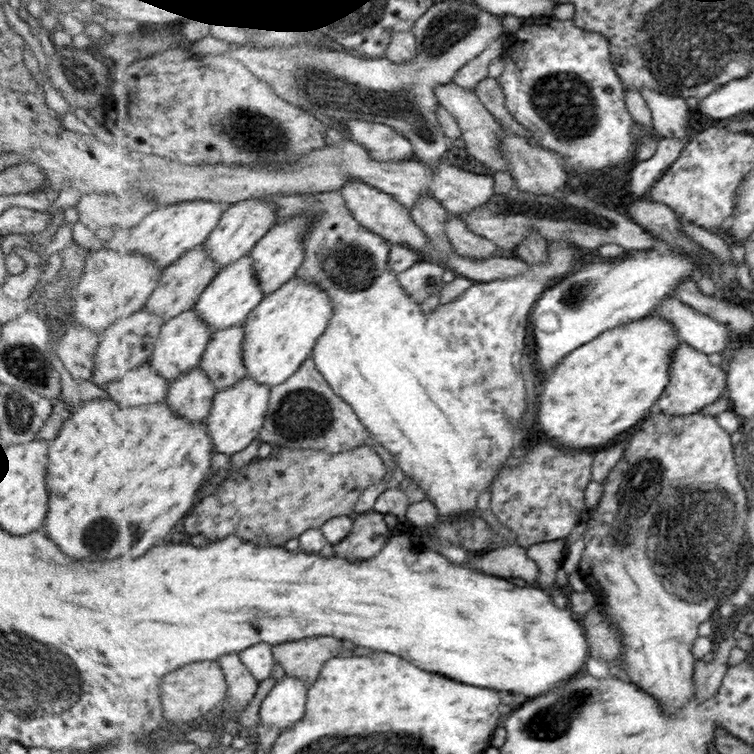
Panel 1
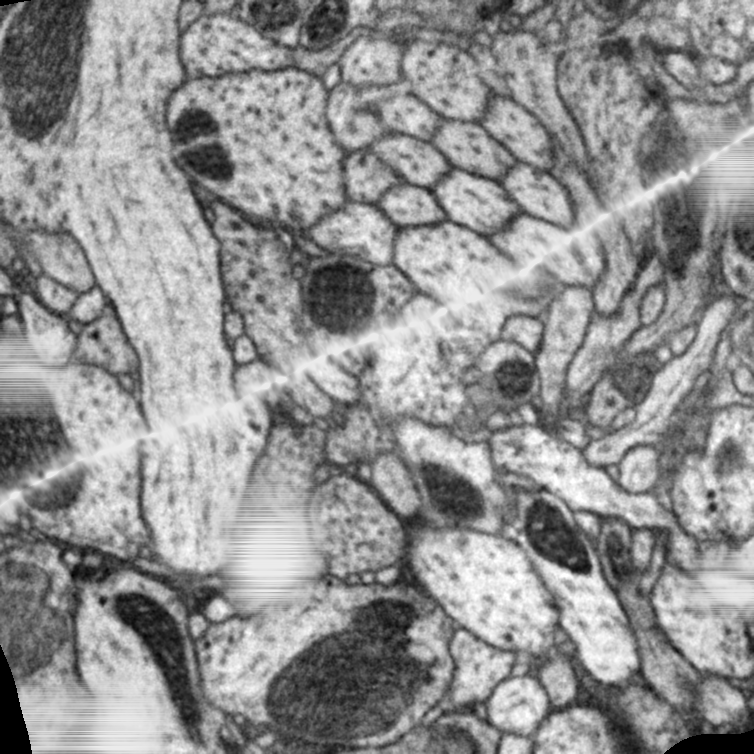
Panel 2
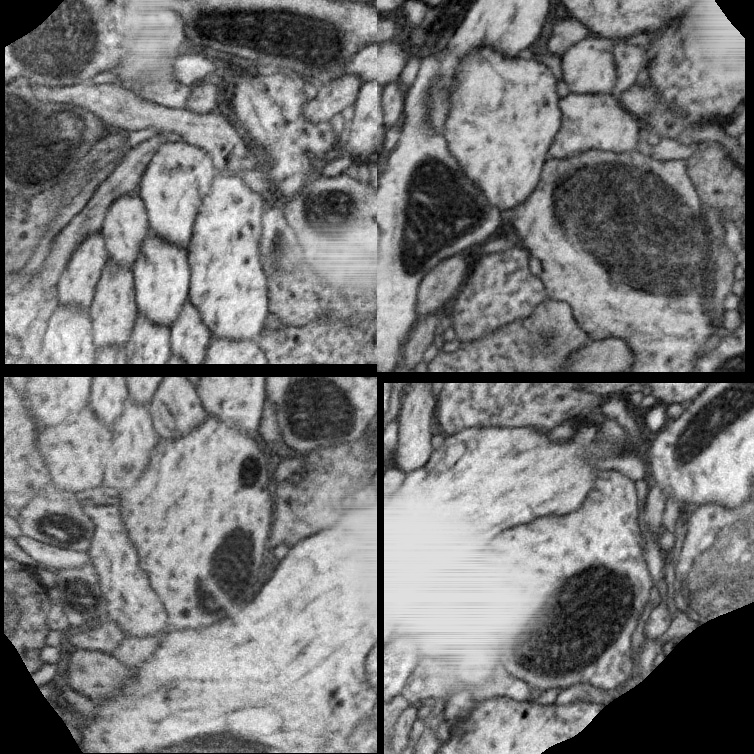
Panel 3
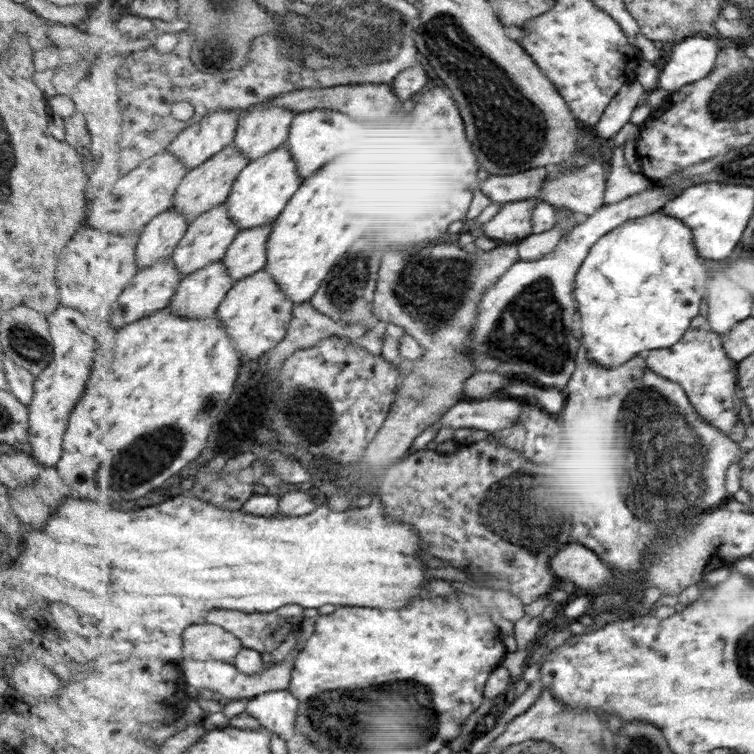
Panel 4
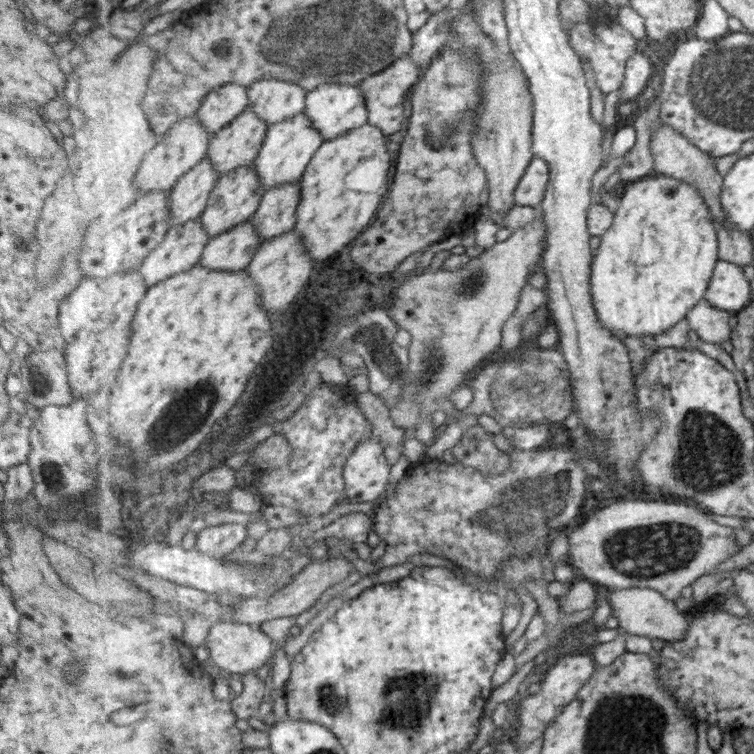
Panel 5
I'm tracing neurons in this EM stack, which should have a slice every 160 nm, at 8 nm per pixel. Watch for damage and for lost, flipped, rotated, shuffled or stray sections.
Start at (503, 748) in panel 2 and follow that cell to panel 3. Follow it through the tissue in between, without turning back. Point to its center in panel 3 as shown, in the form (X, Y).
(630, 59)

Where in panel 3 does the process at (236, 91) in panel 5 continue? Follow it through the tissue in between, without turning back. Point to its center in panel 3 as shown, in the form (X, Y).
(77, 286)

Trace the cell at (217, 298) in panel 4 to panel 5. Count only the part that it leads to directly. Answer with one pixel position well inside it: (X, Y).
(234, 251)

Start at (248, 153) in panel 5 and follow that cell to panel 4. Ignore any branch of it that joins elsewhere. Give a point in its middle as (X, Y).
(211, 185)

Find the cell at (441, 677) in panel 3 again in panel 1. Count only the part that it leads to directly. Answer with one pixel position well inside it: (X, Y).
(242, 687)

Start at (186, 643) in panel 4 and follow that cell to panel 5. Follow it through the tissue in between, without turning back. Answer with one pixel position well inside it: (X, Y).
(236, 648)

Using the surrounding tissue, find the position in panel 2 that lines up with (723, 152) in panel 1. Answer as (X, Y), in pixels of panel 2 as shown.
(716, 628)

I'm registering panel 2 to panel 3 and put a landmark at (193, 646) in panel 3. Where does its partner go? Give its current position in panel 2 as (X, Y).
(163, 97)

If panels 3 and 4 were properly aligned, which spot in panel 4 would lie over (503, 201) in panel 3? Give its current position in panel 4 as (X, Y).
(579, 368)

